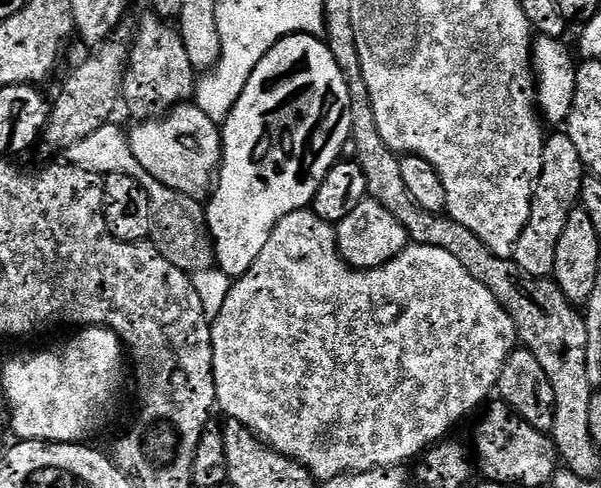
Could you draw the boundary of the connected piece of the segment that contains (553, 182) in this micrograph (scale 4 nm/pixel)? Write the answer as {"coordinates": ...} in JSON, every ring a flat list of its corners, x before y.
{"coordinates":[[558,130,555,136,546,136,544,158,540,178,534,184,534,193,530,203,528,222,520,234,520,242,516,242,516,250,512,257,516,266,529,276,539,278,553,277,556,266,556,246,560,243,560,234,564,234,564,226,568,223,568,214,579,207,578,195,582,189,584,169,576,145,565,131]]}

